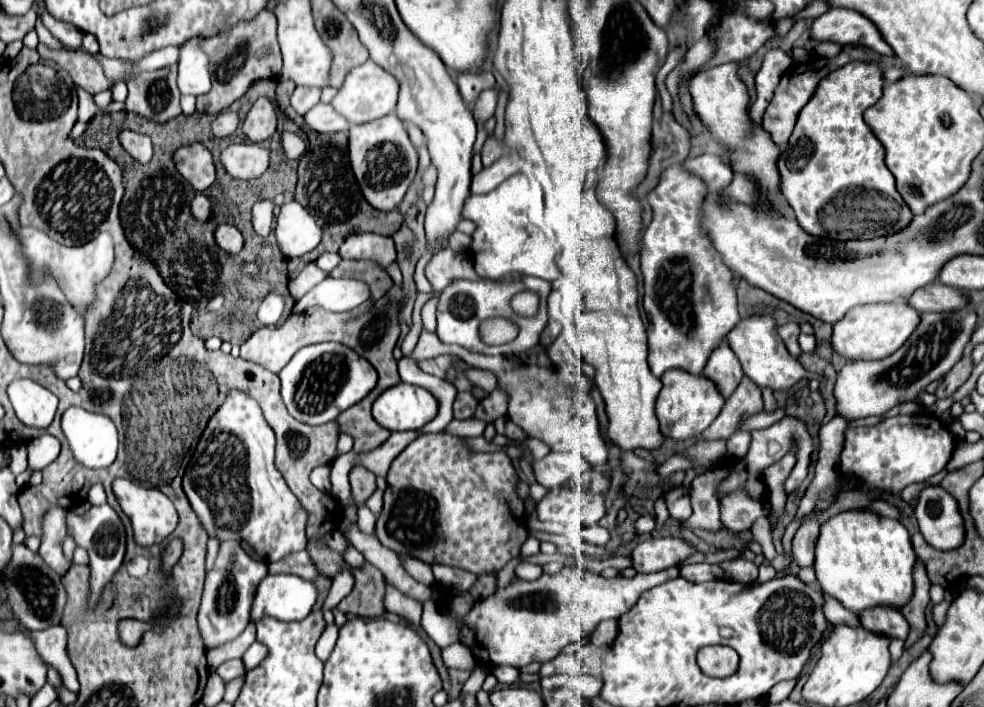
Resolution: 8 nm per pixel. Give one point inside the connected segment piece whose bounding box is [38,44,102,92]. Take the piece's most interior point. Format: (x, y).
(82, 66)

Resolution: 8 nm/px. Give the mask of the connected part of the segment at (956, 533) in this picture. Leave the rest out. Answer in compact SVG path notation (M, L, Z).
M930 486L920 492L916 520L924 540L940 550L958 548L964 542L964 520L956 498L942 486Z

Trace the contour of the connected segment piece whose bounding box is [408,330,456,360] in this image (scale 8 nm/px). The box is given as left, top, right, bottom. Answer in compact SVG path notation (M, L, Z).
M422 332L420 334L420 340L414 348L414 352L408 356L412 360L428 360L428 358L436 358L440 354L454 354L456 346L446 346L438 340L436 334L430 334L430 332Z

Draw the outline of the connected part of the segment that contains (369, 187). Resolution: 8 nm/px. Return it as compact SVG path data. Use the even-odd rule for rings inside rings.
M388 114L380 120L352 126L348 140L352 168L356 172L360 190L364 192L364 198L378 210L396 210L418 172L418 152L412 146L402 120L396 114Z

